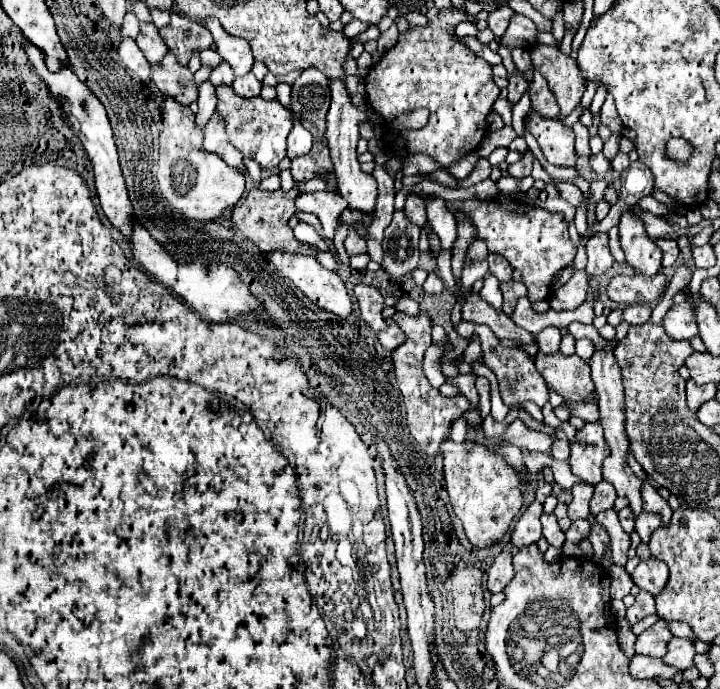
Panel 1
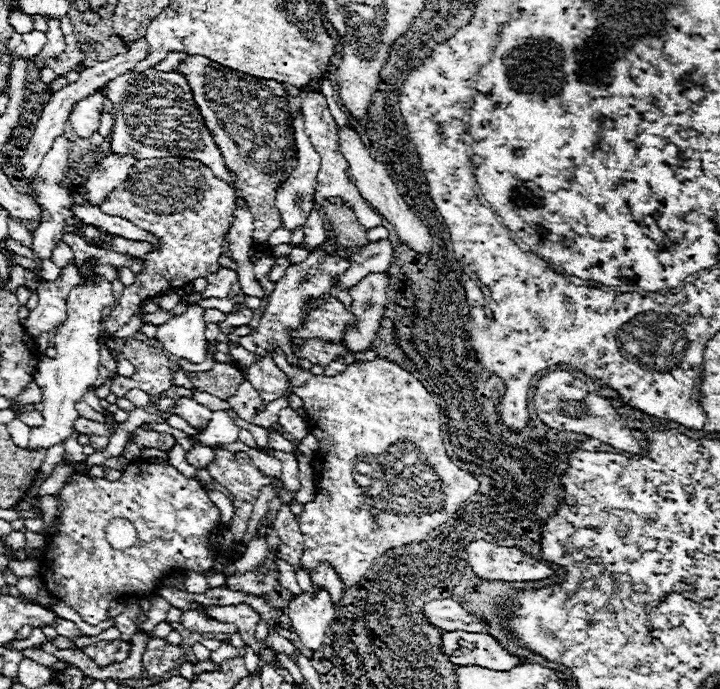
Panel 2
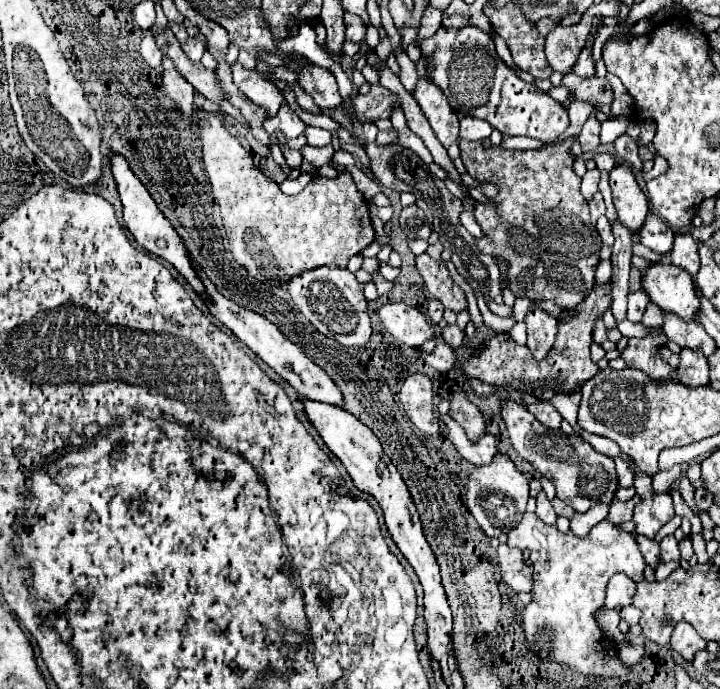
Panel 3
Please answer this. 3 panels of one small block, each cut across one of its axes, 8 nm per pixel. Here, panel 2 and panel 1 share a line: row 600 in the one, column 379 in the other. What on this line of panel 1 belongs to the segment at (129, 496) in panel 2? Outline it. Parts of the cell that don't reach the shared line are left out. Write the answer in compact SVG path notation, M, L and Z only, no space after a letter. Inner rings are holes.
M450 6L446 10L440 10L440 14L434 20L430 20L428 26L410 26L404 34L400 34L396 46L390 48L382 56L380 64L376 68L372 68L366 76L368 102L376 112L382 114L382 118L390 120L398 114L404 114L404 112L410 112L416 108L430 110L430 120L422 130L404 130L404 132L400 132L400 136L406 138L410 154L424 152L424 154L432 156L434 160L438 160L444 168L448 168L450 164L460 160L462 154L474 152L478 148L480 140L486 134L486 116L490 114L496 98L500 96L500 88L494 84L492 66L484 58L476 56L464 44L464 40L454 34L456 24L460 24L460 22L476 24L476 18L466 14L460 8Z

